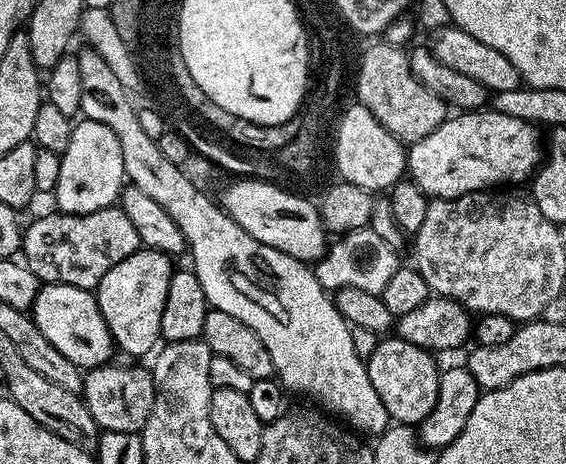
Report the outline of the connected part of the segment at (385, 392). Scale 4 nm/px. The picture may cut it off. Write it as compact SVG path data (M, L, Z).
M395 334L381 339L380 344L374 346L374 354L370 354L366 363L370 383L374 385L378 398L382 398L382 406L386 406L389 421L419 426L426 414L434 410L434 402L438 402L438 382L442 371L441 365L436 365L436 360L433 353Z

